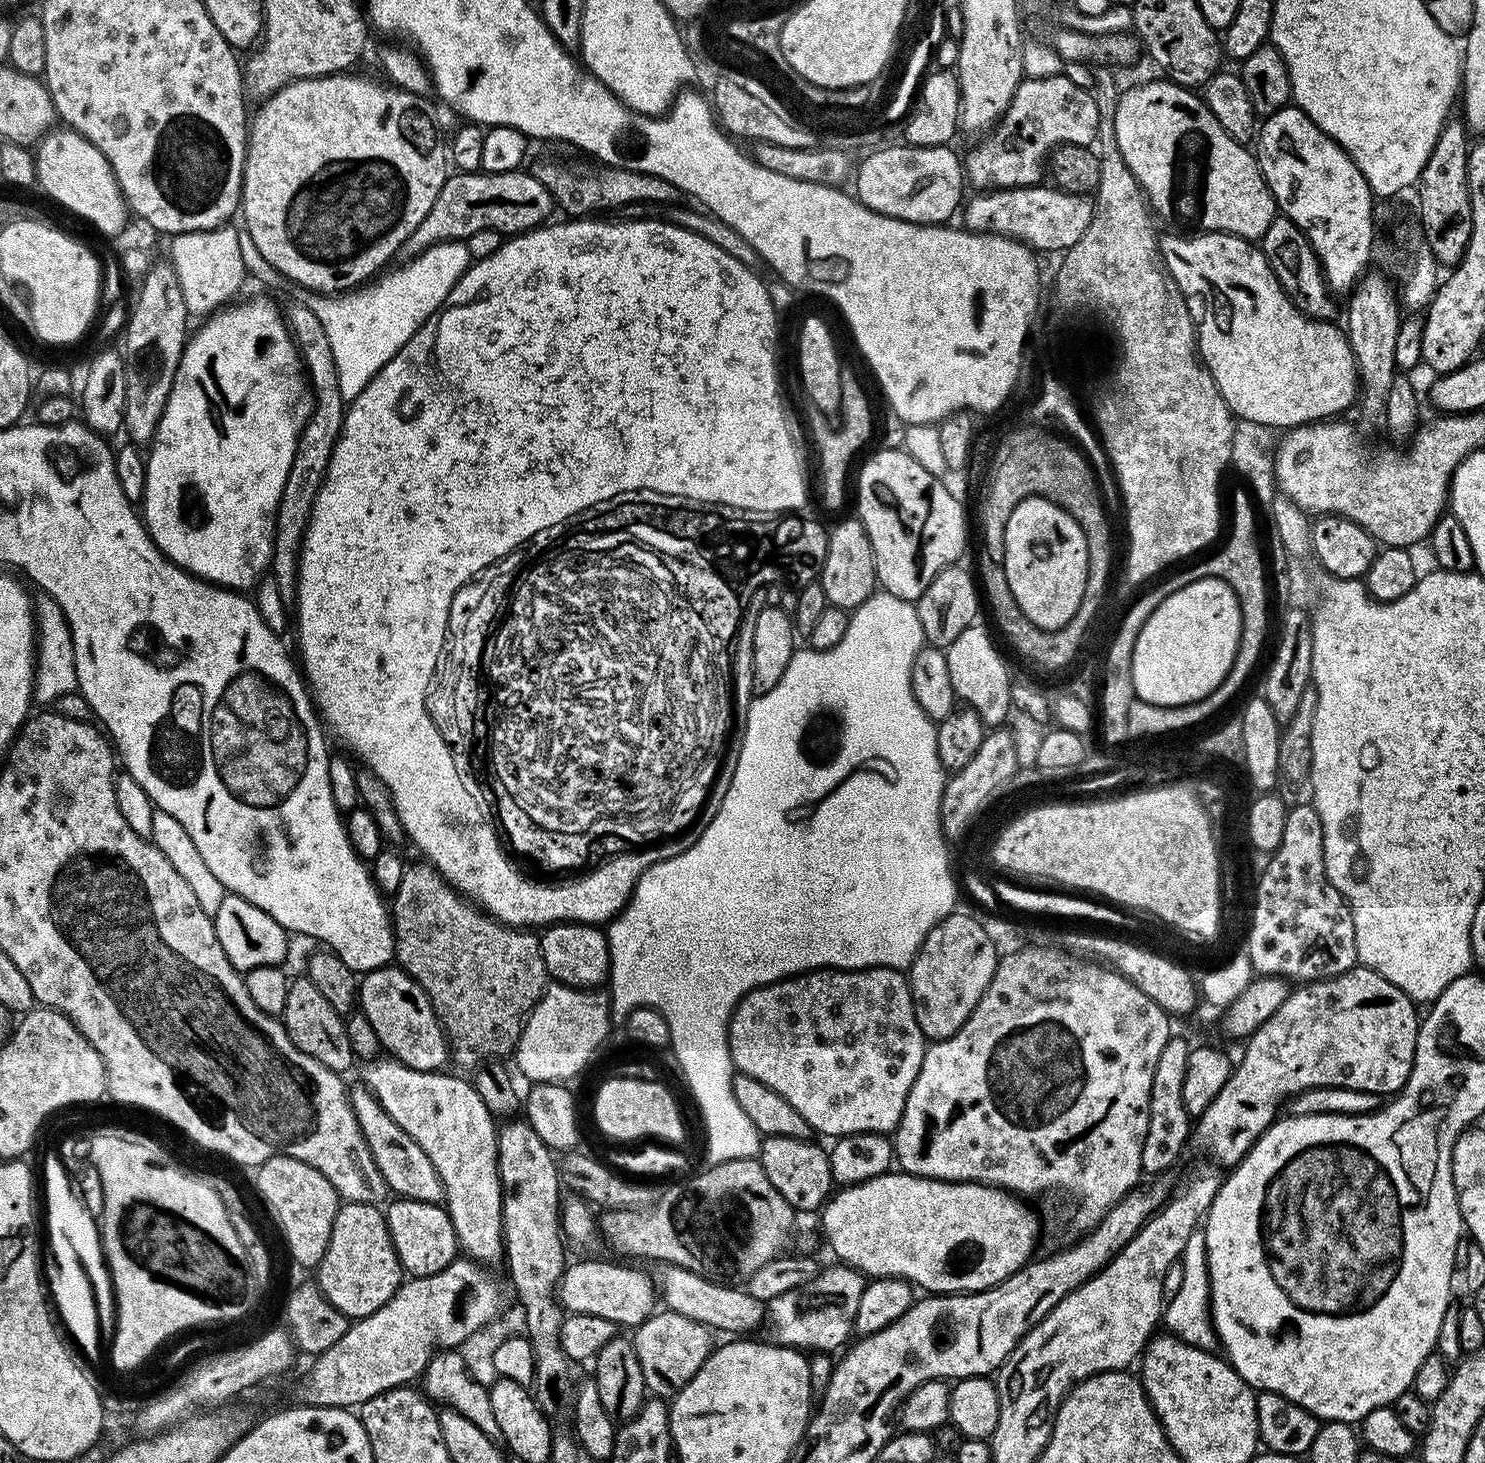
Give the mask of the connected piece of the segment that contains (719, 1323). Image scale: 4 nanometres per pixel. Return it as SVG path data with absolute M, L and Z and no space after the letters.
M668 1266L664 1272L664 1288L662 1284L662 1300L671 1311L682 1314L694 1322L706 1325L709 1330L722 1332L736 1332L732 1334L752 1334L752 1331L762 1320L761 1305L746 1290L736 1286L725 1286L720 1282L713 1282L707 1275L699 1271L691 1272L685 1266Z

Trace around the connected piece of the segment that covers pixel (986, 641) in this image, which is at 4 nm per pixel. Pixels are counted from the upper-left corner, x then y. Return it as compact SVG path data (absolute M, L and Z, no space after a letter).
M975 622L963 630L962 634L947 646L944 657L946 666L950 666L950 682L956 691L957 701L974 709L985 726L1000 726L1005 723L1008 712L1013 711L1013 677L1008 676L1008 664L1004 661L1003 654L996 649L991 634L980 624Z

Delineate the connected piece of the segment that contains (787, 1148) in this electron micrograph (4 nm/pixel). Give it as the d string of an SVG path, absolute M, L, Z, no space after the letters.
M765 1135L760 1141L758 1157L762 1170L766 1170L766 1178L770 1178L770 1186L790 1202L797 1213L812 1212L821 1207L833 1195L834 1181L828 1152L812 1138Z

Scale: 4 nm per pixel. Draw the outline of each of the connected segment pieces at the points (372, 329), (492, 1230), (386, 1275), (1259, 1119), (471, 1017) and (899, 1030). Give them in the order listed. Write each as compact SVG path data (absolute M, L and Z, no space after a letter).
M444 240L441 244L420 252L414 259L403 261L399 266L401 268L389 267L383 274L355 290L336 295L312 294L307 297L308 308L314 310L318 322L322 322L322 330L326 330L330 354L338 370L338 390L346 402L358 398L374 374L378 374L378 370L382 370L382 366L386 366L386 362L390 362L390 358L394 358L394 354L398 354L398 350L410 342L412 335L443 306L458 278L462 278L462 274L470 267L468 245L458 240Z
M377 1058L363 1067L363 1083L376 1095L386 1114L434 1162L444 1187L442 1200L463 1255L484 1266L500 1260L505 1251L503 1190L497 1168L498 1125L486 1110L486 1102L469 1081L467 1084L458 1076L443 1076L440 1070L419 1072L395 1058Z
M341 1203L336 1210L328 1249L319 1262L318 1287L326 1299L353 1321L374 1314L400 1289L402 1269L390 1238L388 1222L376 1204Z
M1357 966L1350 972L1333 976L1330 980L1308 982L1297 988L1300 988L1297 992L1296 989L1289 991L1286 1002L1282 1002L1282 1006L1278 1006L1278 1010L1274 1010L1274 1014L1270 1018L1266 1018L1266 1022L1262 1022L1262 1026L1253 1036L1247 1037L1248 1049L1245 1050L1244 1057L1238 1060L1226 1086L1222 1086L1222 1090L1214 1098L1214 1102L1210 1102L1210 1106L1204 1111L1203 1116L1199 1117L1198 1123L1195 1125L1194 1144L1196 1140L1198 1147L1212 1152L1214 1159L1221 1160L1222 1163L1228 1164L1227 1166L1239 1164L1244 1159L1244 1155L1248 1153L1249 1148L1256 1143L1258 1137L1271 1126L1273 1120L1277 1119L1276 1103L1279 1102L1280 1096L1288 1096L1291 1092L1303 1094L1313 1088L1358 1089L1360 1092L1369 1092L1375 1096L1382 1096L1382 1094L1388 1096L1400 1091L1412 1072L1413 1058L1416 1056L1417 1031L1420 1029L1420 1016L1416 1014L1417 1005L1402 990L1398 990L1398 986L1386 982L1386 978L1382 978L1377 972L1371 972L1369 968Z
M409 863L405 867L402 882L398 882L398 890L390 900L392 936L396 939L395 963L417 980L428 995L432 1009L444 1025L453 1057L472 1064L483 1048L492 1048L496 1056L504 1056L507 1052L509 1055L520 1041L520 1030L529 1012L550 984L540 937L535 931L510 928L482 914L479 907L461 898L455 888L445 883L431 864L419 863Z
M818 968L815 972L802 972L799 976L788 977L787 980L776 980L773 984L764 984L753 992L747 992L732 1011L732 1018L728 1021L728 1049L732 1055L733 1069L777 1092L805 1119L813 1133L821 1132L824 1136L832 1136L831 1138L863 1132L895 1133L904 1113L906 1098L914 1086L914 1078L918 1078L925 1047L926 1038L922 1034L922 1026L918 1026L912 985L899 968Z

